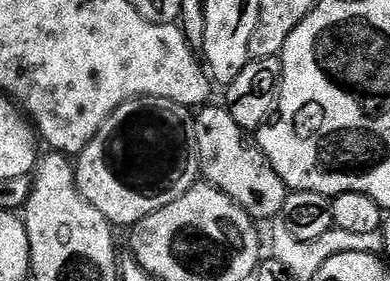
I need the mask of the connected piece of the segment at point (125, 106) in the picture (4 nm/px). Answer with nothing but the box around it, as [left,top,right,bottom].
[74,98,201,228]

